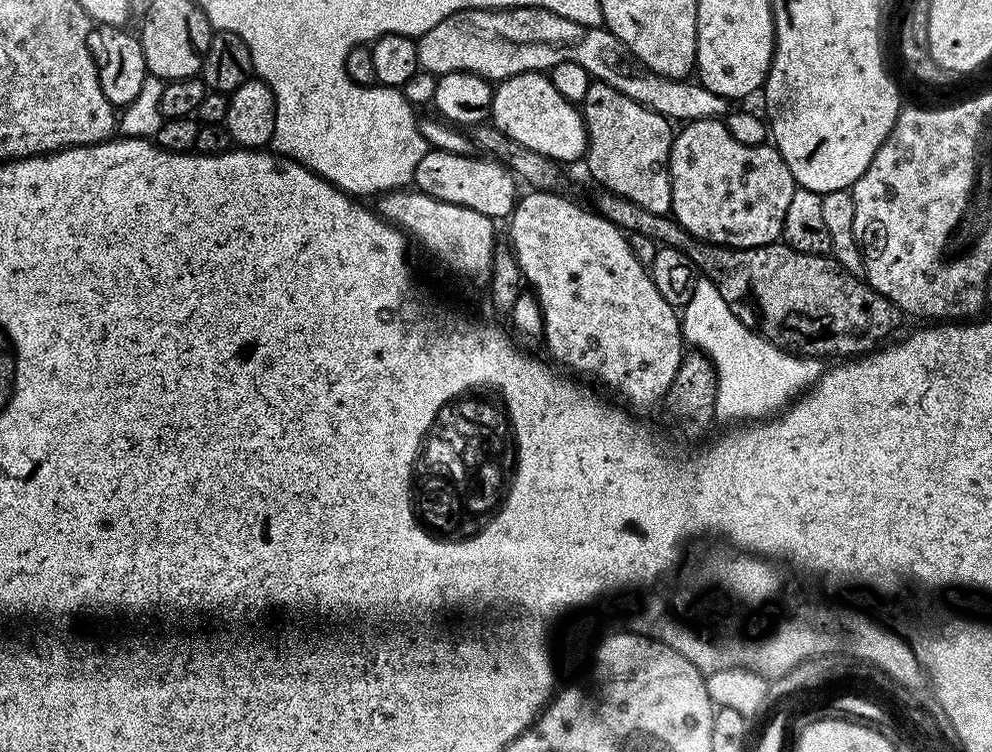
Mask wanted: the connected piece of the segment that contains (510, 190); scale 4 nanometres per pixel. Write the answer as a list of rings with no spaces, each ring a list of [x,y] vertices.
[[[429,150],[422,162],[418,162],[412,184],[415,191],[424,192],[430,198],[438,198],[454,206],[466,206],[470,210],[478,210],[478,214],[486,214],[493,218],[511,216],[518,199],[516,177],[504,165],[480,154],[463,156]]]

